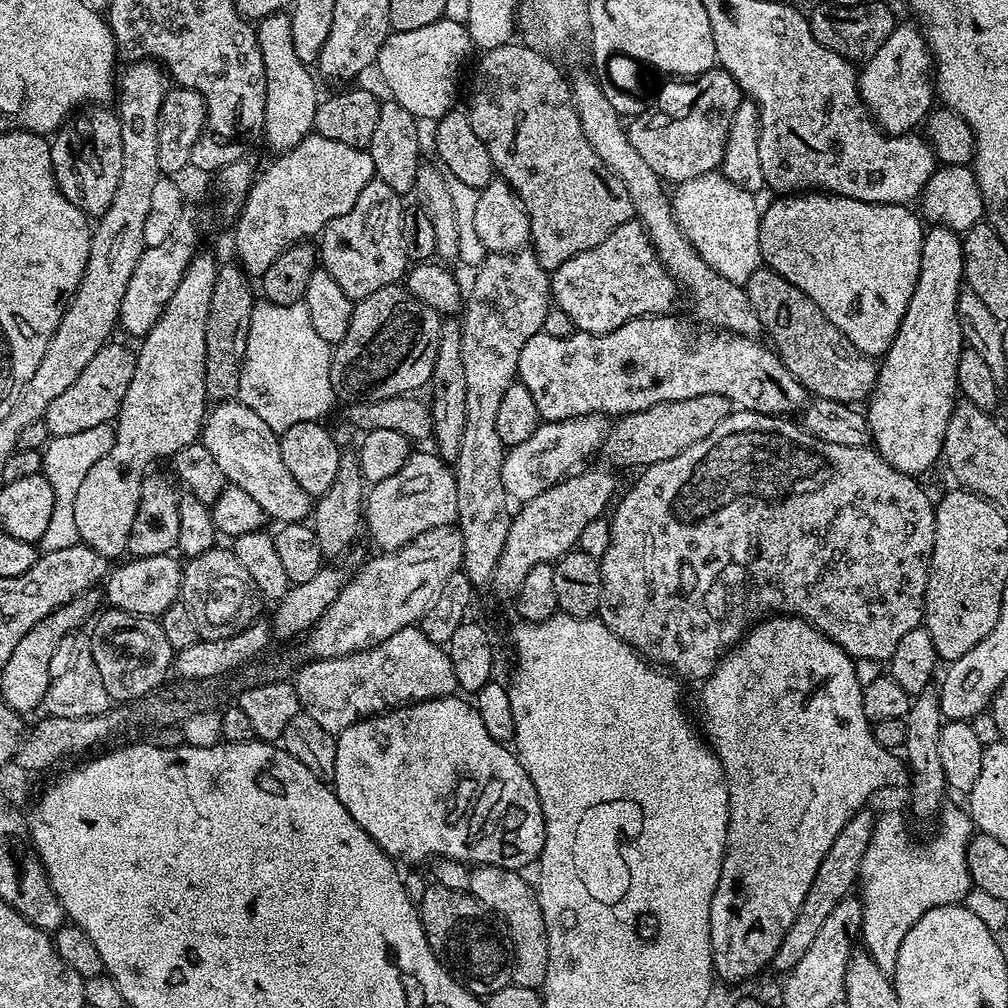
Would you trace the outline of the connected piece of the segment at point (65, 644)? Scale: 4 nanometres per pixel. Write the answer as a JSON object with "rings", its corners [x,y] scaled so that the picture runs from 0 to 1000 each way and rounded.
{"rings":[[[78,626],[70,627],[58,637],[58,645],[54,645],[54,653],[50,653],[50,677],[46,681],[46,688],[42,699],[43,705],[58,712],[89,712],[93,708],[101,708],[109,695],[105,688],[105,680],[101,677],[101,669],[97,669],[97,661],[93,661],[91,636]]]}

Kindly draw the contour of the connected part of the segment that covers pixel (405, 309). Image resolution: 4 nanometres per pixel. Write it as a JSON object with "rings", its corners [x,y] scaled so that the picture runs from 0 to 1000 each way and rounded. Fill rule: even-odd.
{"rings":[[[397,280],[388,282],[387,284],[379,284],[379,288],[371,288],[371,292],[367,292],[362,298],[352,299],[349,307],[349,314],[347,315],[347,323],[343,326],[343,335],[339,335],[339,339],[335,339],[329,345],[329,358],[327,359],[327,379],[329,380],[329,388],[334,398],[352,399],[355,397],[378,397],[379,395],[391,395],[392,393],[403,393],[406,391],[416,390],[416,385],[426,380],[431,367],[431,355],[435,351],[435,339],[437,338],[437,318],[438,311],[431,309],[427,304],[423,304],[423,300],[415,300],[415,296],[411,296],[411,292],[407,292],[407,288]]]}

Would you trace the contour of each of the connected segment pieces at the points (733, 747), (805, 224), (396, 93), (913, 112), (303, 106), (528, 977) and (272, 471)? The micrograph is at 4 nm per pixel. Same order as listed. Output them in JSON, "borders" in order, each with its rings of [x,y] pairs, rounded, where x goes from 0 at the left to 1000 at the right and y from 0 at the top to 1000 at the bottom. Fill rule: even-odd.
{"borders":[[[[766,609],[755,614],[742,624],[737,635],[729,643],[723,643],[714,660],[706,666],[705,671],[697,676],[694,687],[694,702],[698,705],[693,721],[706,747],[714,754],[718,762],[718,770],[722,773],[722,826],[720,827],[720,843],[716,851],[716,867],[712,871],[712,879],[708,883],[708,891],[704,895],[704,931],[706,932],[706,962],[722,976],[730,976],[733,972],[742,972],[753,966],[757,960],[765,957],[772,938],[778,934],[778,928],[786,922],[788,911],[808,875],[808,867],[812,867],[812,859],[815,859],[815,851],[819,851],[819,843],[831,831],[831,826],[849,806],[858,801],[857,798],[872,782],[889,782],[892,778],[900,779],[903,767],[898,755],[888,745],[876,742],[865,731],[866,719],[855,704],[855,683],[847,669],[847,656],[839,650],[825,635],[817,631],[809,621],[801,619],[792,611]]],[[[802,188],[782,197],[770,196],[763,206],[757,207],[755,213],[755,256],[761,265],[768,267],[776,276],[780,276],[780,280],[792,284],[792,288],[796,288],[796,292],[800,292],[800,296],[804,296],[804,300],[808,300],[808,304],[812,304],[812,308],[815,308],[815,312],[819,312],[819,315],[823,315],[823,319],[827,319],[827,323],[831,323],[831,327],[835,327],[835,331],[839,331],[839,335],[843,335],[843,339],[851,343],[855,351],[873,355],[887,339],[887,331],[891,331],[891,323],[895,323],[895,315],[899,312],[899,306],[911,280],[915,240],[919,226],[914,215],[908,209],[905,211],[905,208],[904,205],[896,202],[864,202],[838,194],[826,194],[813,188]]],[[[436,20],[419,30],[404,34],[387,34],[379,42],[379,50],[373,56],[372,66],[377,67],[377,75],[386,87],[388,98],[395,100],[414,120],[432,121],[449,110],[452,86],[456,83],[456,70],[460,59],[470,45],[461,25],[449,20]]],[[[894,23],[875,42],[875,50],[856,61],[851,71],[853,96],[865,118],[882,135],[905,133],[927,106],[927,57],[916,31],[908,23]]],[[[285,11],[273,12],[261,16],[253,25],[256,46],[260,50],[260,62],[264,65],[264,109],[262,110],[261,138],[266,138],[266,143],[271,147],[271,152],[285,151],[286,148],[296,145],[303,135],[311,130],[310,122],[313,112],[315,94],[313,95],[313,79],[311,68],[292,54],[292,38],[288,34],[288,15]]],[[[478,857],[467,862],[464,885],[477,899],[495,911],[502,922],[510,945],[508,975],[536,982],[540,978],[544,953],[542,915],[538,915],[538,903],[532,890],[533,882],[529,878],[527,881],[516,869],[519,868],[511,861],[495,861],[489,857]]],[[[234,395],[217,398],[202,414],[200,439],[208,446],[212,458],[216,458],[223,477],[229,483],[244,486],[244,490],[260,502],[267,517],[296,520],[307,515],[312,504],[311,493],[306,492],[304,486],[292,478],[288,466],[284,466],[275,429],[264,423],[248,403],[239,401]]]]}

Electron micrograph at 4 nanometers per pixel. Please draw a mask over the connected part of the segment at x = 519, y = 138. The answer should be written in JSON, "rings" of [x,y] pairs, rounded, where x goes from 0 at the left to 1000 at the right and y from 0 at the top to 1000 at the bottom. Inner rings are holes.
{"rings":[[[507,42],[485,47],[479,54],[481,56],[473,62],[472,72],[468,75],[468,84],[464,87],[464,104],[462,104],[464,120],[466,125],[470,125],[470,133],[474,133],[474,137],[478,137],[478,145],[482,145],[482,149],[486,149],[488,166],[494,172],[495,178],[501,179],[518,200],[518,204],[526,216],[527,245],[530,247],[536,263],[547,272],[552,269],[554,264],[558,264],[558,260],[593,244],[593,240],[605,236],[605,232],[609,232],[609,228],[613,228],[613,224],[617,224],[621,219],[628,217],[629,211],[625,200],[625,192],[621,192],[621,185],[617,185],[614,177],[599,164],[597,157],[593,157],[593,153],[589,153],[589,145],[585,145],[585,141],[581,141],[581,133],[577,133],[577,121],[571,112],[571,104],[567,101],[567,89],[564,80],[562,75],[560,79],[555,65],[548,61],[551,59],[545,58],[534,48],[525,48],[519,42]]]}

